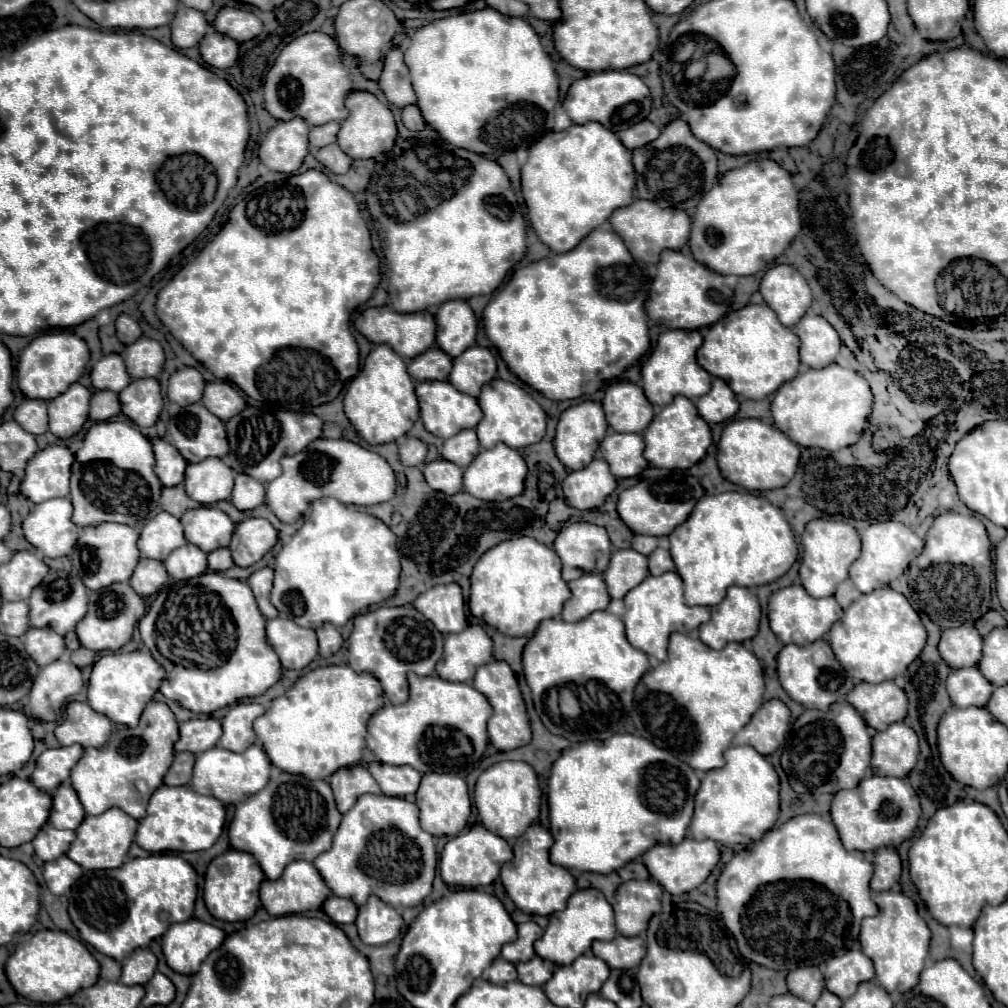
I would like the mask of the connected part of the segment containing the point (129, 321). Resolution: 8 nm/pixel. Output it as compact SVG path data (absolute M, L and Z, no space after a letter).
M120 315L116 319L116 335L124 345L130 345L138 337L142 337L142 331L140 331L140 325L136 323L136 319L132 319L130 315Z

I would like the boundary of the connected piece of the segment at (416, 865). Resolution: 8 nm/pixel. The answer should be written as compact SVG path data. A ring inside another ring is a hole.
M362 795L342 817L332 849L314 859L314 867L334 895L352 899L356 905L376 895L396 909L416 907L430 895L436 863L436 845L418 823L416 803L388 795Z

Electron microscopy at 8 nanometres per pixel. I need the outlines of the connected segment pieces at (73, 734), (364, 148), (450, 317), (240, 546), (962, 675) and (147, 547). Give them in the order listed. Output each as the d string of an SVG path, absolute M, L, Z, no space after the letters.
M72 701L66 705L66 719L56 727L56 739L60 745L80 743L82 747L102 747L110 737L112 721L94 711L84 701Z
M352 91L346 97L346 107L350 115L340 123L342 127L338 133L338 145L342 147L342 151L346 151L346 155L350 155L352 159L372 159L380 153L390 151L396 141L398 129L392 111L386 105L368 91Z
M446 301L436 313L438 333L436 343L450 357L458 357L462 351L476 343L476 317L468 301Z
M246 519L236 525L230 551L238 567L250 567L260 561L278 541L278 531L268 519Z
M978 667L954 669L946 687L956 707L984 707L994 691L994 685L978 671Z
M162 511L144 525L144 529L140 533L138 549L140 549L142 557L164 561L170 555L170 551L174 551L186 543L188 541L184 537L184 527L182 527L180 519Z

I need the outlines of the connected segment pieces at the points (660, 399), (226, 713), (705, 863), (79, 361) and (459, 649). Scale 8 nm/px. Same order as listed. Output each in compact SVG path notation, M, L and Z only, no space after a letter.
M674 329L674 331L664 331L658 337L650 359L641 366L641 386L646 391L646 397L650 399L650 403L668 405L678 395L684 395L688 399L696 399L696 397L706 395L706 391L710 391L712 379L696 363L696 351L698 351L700 345L702 345L700 331Z
M238 703L215 711L212 715L222 721L224 729L218 745L234 753L246 751L250 745L256 743L252 721L264 715L264 711L266 709L260 703Z
M684 839L680 845L654 845L644 853L644 865L650 871L652 879L656 879L668 893L680 895L686 891L696 889L702 885L712 869L720 861L720 849L716 847L714 841L694 841L694 839Z
M58 331L58 333L38 335L36 339L30 341L30 345L20 355L18 371L16 371L18 387L30 399L44 399L44 401L54 399L80 379L88 359L90 359L90 351L86 341L74 333Z
M470 625L460 633L448 635L444 655L436 673L446 681L472 681L476 669L492 659L492 639L480 625Z

